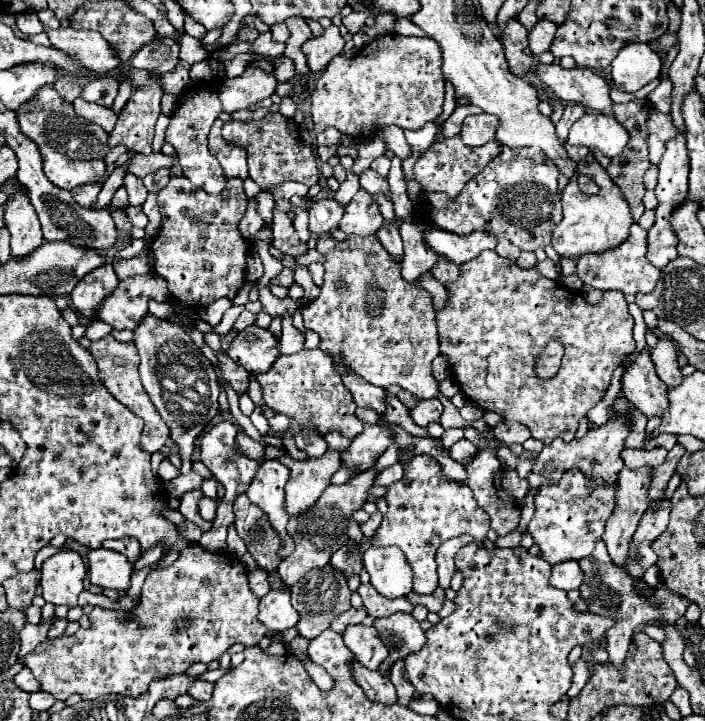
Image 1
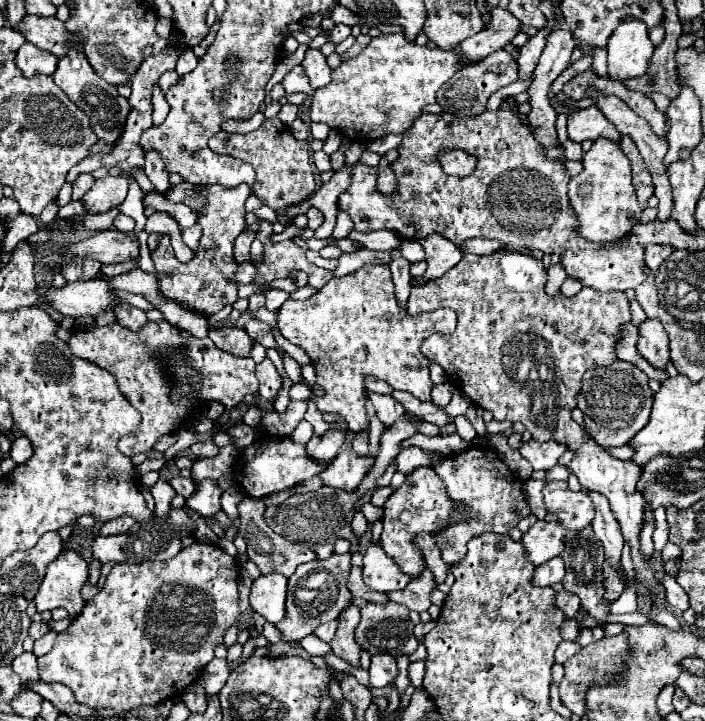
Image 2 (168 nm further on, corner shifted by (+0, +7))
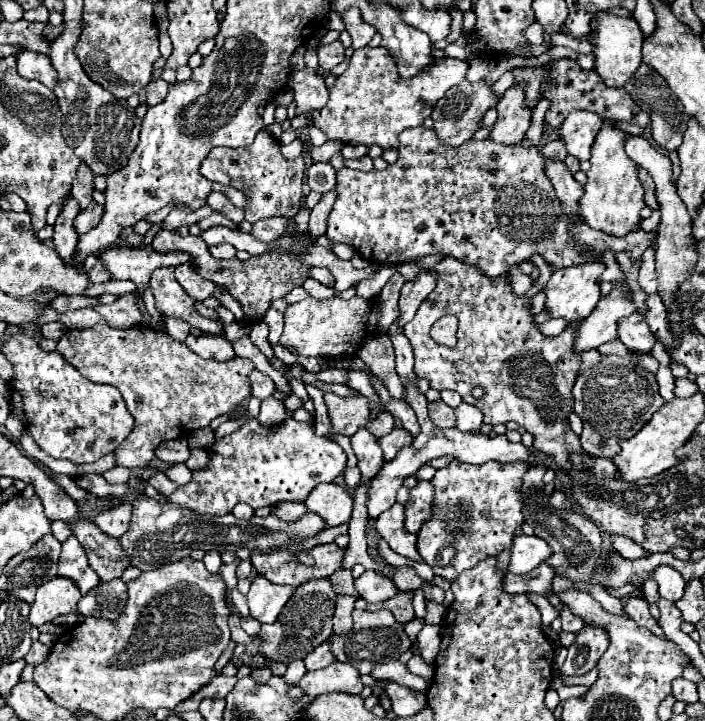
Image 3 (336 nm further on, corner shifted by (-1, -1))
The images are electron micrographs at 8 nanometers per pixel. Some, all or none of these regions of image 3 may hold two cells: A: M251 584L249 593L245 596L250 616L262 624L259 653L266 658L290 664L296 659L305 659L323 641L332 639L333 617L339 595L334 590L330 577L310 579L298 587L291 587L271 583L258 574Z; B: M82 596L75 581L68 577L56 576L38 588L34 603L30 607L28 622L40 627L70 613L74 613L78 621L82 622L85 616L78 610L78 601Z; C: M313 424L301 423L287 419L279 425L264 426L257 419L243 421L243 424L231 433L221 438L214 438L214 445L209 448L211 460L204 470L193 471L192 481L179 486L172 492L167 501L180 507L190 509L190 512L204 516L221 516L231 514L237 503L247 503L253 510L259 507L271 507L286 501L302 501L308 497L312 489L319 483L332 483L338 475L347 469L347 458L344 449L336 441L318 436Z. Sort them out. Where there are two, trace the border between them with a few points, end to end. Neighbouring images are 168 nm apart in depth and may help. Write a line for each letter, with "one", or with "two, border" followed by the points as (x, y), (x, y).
A: two, border (295, 587), (275, 620), (271, 623), (262, 624)
B: one
C: one

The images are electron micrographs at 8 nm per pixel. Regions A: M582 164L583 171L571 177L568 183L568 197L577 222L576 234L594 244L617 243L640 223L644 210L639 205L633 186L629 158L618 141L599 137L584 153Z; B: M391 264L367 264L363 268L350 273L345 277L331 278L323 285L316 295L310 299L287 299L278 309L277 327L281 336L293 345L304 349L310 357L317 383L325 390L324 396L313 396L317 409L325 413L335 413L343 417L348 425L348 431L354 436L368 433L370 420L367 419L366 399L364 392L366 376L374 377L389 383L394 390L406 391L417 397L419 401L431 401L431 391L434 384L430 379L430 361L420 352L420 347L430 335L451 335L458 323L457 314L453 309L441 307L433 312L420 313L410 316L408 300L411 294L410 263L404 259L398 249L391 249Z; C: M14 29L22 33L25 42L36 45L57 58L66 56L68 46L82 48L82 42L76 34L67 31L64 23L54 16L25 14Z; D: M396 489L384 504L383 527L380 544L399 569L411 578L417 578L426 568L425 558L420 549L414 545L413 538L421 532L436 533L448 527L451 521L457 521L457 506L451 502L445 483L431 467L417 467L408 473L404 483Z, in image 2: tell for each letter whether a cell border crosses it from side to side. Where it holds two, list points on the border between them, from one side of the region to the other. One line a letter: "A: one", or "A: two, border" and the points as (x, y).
A: one
B: two, border (388, 266), (394, 285), (395, 299), (405, 309)
C: one
D: one

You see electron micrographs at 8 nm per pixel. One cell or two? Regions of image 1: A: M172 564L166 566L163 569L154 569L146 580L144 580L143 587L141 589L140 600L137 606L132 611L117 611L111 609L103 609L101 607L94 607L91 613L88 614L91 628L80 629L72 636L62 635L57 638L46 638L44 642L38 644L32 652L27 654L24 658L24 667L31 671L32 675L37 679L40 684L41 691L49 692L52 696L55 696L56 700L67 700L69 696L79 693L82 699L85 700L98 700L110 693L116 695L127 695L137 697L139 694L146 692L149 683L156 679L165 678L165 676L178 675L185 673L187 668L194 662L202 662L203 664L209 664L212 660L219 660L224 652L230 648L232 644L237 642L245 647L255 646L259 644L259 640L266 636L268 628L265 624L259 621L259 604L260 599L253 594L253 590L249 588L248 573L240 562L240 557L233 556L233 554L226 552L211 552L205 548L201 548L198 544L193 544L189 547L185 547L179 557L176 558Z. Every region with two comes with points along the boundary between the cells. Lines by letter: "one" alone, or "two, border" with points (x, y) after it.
A: one

